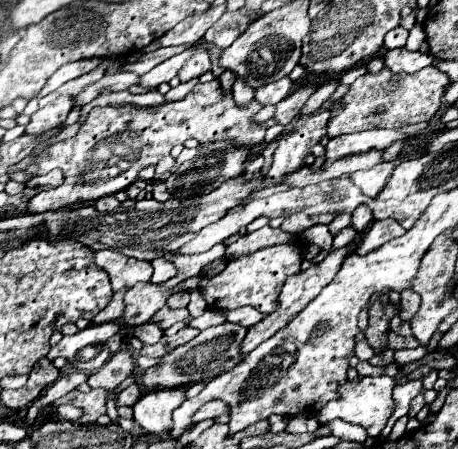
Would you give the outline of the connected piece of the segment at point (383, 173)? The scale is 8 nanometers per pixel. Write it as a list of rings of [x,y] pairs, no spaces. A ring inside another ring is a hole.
[[[383,162],[377,168],[371,168],[365,172],[353,172],[349,178],[355,186],[361,188],[363,194],[375,198],[381,192],[381,188],[385,186],[385,180],[389,180],[395,164],[397,162]]]

